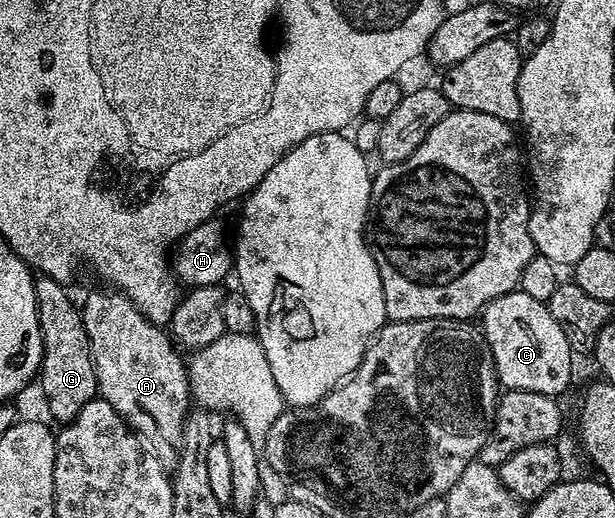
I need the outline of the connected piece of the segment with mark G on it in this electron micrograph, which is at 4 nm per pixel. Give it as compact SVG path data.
M36 278L38 320L44 345L44 359L40 362L38 383L40 382L41 388L44 389L44 402L48 405L49 412L60 424L72 422L81 408L98 394L92 353L82 321L82 310L77 303L76 306L72 303L71 296L64 289L65 283L53 278Z

